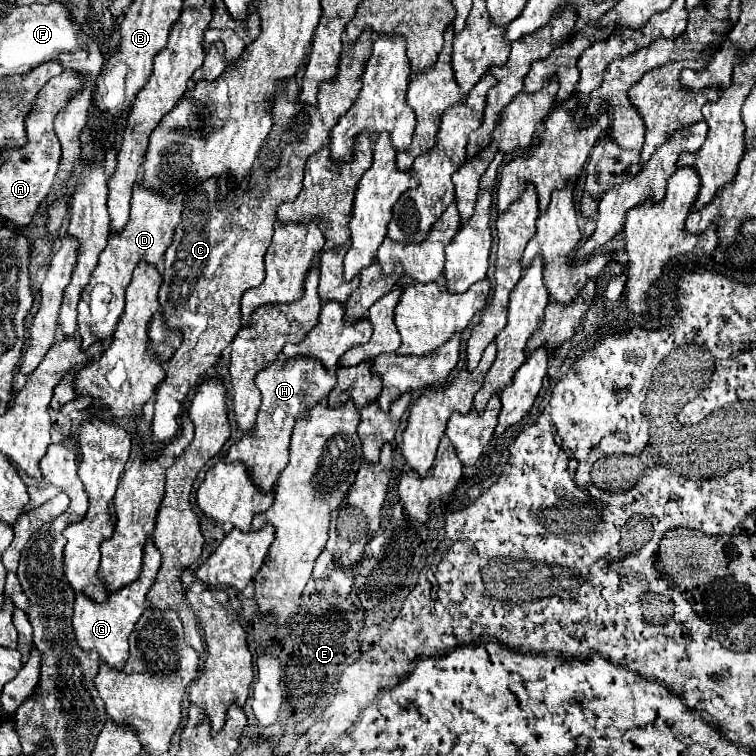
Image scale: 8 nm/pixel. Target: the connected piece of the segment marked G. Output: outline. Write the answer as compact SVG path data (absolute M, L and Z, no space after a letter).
M149 541L147 549L145 549L145 563L143 563L143 573L139 575L137 581L133 581L131 585L115 591L109 595L105 605L95 605L93 601L87 601L87 597L77 597L75 599L75 607L73 607L73 633L77 639L77 645L91 653L99 653L99 659L109 665L111 669L121 669L129 657L129 645L127 639L135 627L135 623L139 621L141 613L145 611L145 597L147 591L153 587L157 571L161 565L161 557L159 551L155 549L153 541Z

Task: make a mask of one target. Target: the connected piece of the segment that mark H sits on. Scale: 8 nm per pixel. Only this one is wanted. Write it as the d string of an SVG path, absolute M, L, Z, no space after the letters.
M309 357L295 359L277 359L273 365L267 365L255 379L261 391L261 407L257 413L255 427L249 435L243 435L237 445L231 445L225 461L227 463L243 463L247 465L255 487L263 493L269 493L277 481L277 475L289 461L289 439L293 433L293 425L297 419L303 419L315 403L323 401L335 387L335 371L329 371L321 365L321 361Z

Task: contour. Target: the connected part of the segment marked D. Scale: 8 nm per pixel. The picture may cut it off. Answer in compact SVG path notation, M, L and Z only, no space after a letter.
M135 183L133 199L131 199L131 217L125 225L123 233L115 233L115 237L109 237L107 249L99 255L99 265L95 267L89 285L81 293L79 301L79 337L81 337L81 349L89 349L97 341L111 339L119 319L123 317L125 309L125 289L131 281L133 269L139 265L139 261L145 261L147 265L157 267L171 245L175 237L175 227L181 221L181 195L169 203L161 195L153 193L151 189L145 189L143 183Z

